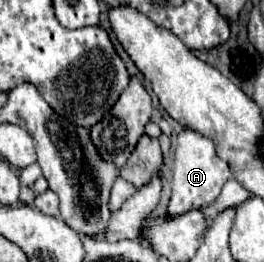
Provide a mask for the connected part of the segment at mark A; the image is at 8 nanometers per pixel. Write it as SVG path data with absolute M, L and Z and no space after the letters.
M184 130L178 136L178 144L176 144L176 158L174 158L174 180L172 180L172 196L168 202L168 214L170 216L180 216L188 210L194 208L204 208L208 204L212 204L224 182L232 176L228 164L224 160L218 158L214 142L204 138L202 134L194 132L194 130Z

